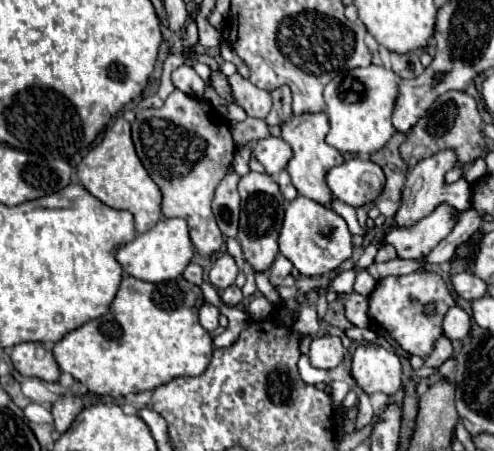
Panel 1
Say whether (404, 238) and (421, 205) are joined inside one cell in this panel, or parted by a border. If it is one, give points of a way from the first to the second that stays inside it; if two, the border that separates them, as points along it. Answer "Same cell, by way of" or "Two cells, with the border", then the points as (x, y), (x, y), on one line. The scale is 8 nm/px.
Two cells, with the border (393, 229), (411, 228), (417, 221), (432, 214), (442, 204), (447, 204), (455, 208), (455, 210)

